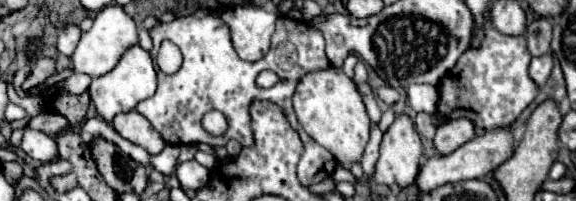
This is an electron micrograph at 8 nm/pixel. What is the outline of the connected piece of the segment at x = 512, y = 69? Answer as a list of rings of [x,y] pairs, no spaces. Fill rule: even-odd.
[[[483,22],[483,40],[477,48],[469,46],[455,68],[439,82],[439,102],[437,110],[433,114],[419,112],[415,116],[415,128],[421,136],[427,140],[433,140],[437,124],[435,118],[441,122],[455,120],[455,118],[467,118],[475,126],[481,126],[483,130],[493,130],[499,126],[509,126],[519,118],[519,114],[535,100],[537,86],[529,78],[529,62],[531,54],[527,50],[525,38],[513,38],[499,34],[491,22]]]

